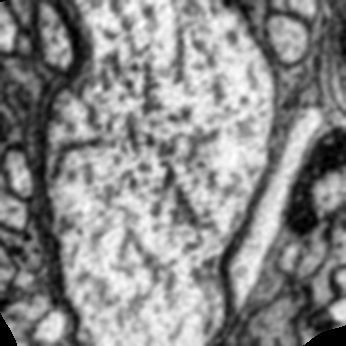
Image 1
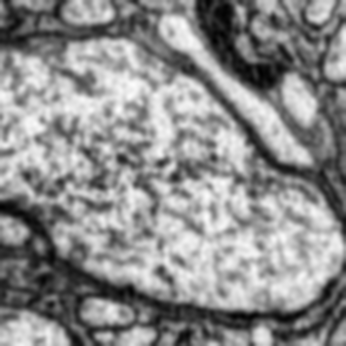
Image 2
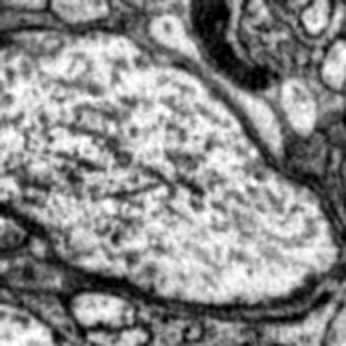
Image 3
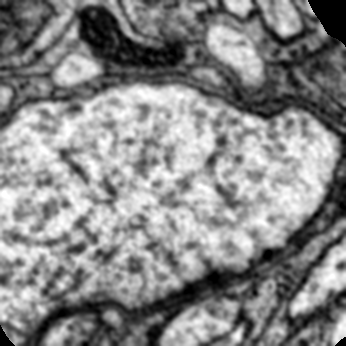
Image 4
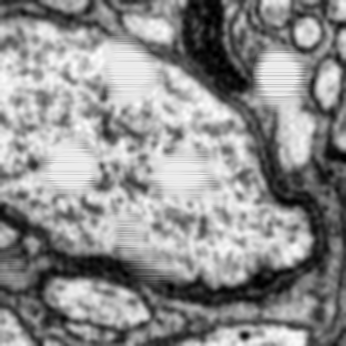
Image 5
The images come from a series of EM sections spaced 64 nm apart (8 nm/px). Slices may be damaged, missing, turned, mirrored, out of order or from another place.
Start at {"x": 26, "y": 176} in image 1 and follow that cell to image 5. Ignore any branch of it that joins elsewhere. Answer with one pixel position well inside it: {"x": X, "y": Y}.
{"x": 107, "y": 304}

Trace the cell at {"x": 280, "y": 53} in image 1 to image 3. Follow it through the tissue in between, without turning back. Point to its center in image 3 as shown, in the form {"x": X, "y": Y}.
{"x": 74, "y": 3}

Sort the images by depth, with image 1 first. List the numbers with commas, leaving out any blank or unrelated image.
1, 2, 3, 4, 5

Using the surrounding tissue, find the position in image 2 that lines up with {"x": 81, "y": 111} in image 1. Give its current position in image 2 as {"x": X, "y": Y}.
{"x": 79, "y": 232}

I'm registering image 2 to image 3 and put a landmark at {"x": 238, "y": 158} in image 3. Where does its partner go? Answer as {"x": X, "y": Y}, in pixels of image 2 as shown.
{"x": 238, "y": 158}

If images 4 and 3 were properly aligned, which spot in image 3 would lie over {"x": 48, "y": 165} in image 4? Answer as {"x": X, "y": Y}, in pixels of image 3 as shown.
{"x": 81, "y": 88}

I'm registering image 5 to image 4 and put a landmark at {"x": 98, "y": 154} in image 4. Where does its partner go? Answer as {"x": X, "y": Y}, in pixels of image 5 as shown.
{"x": 127, "y": 111}

